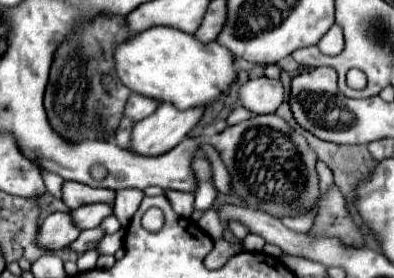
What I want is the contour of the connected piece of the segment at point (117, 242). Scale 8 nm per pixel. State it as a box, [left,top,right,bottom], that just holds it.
[95,229,125,255]

